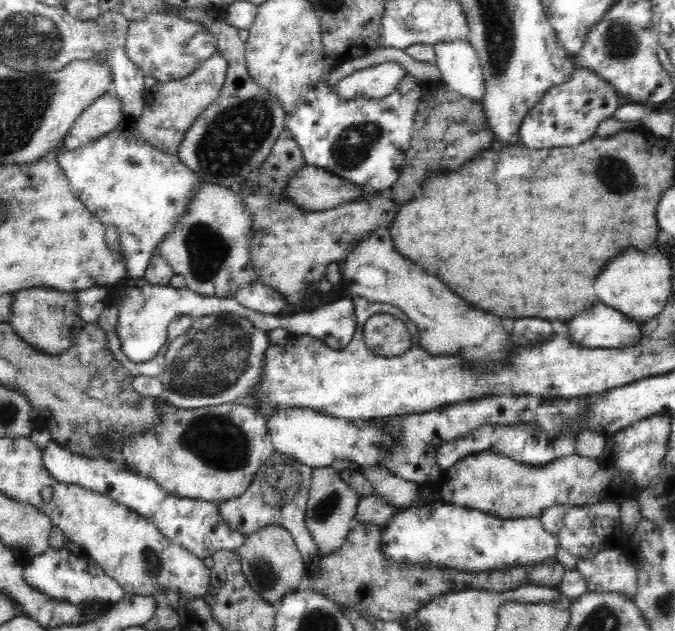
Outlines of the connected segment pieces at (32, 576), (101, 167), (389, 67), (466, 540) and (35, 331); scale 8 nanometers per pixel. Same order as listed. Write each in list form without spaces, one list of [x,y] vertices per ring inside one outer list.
[[[65,540],[60,550],[49,548],[44,554],[32,557],[27,566],[23,567],[23,578],[28,586],[34,587],[46,597],[74,606],[86,605],[91,601],[112,604],[126,596],[118,582],[106,574],[78,545],[68,540]]]
[[[126,118],[106,136],[80,146],[78,150],[56,151],[57,161],[67,177],[70,189],[84,203],[94,216],[107,226],[116,226],[119,232],[125,267],[129,278],[143,278],[146,272],[148,256],[152,256],[155,246],[166,238],[177,220],[185,213],[193,192],[202,186],[198,175],[190,171],[178,155],[165,154],[142,140],[138,133],[135,118]]]
[[[394,61],[382,62],[352,72],[334,85],[338,97],[344,99],[384,98],[392,94],[407,71]]]
[[[450,503],[410,507],[396,513],[382,530],[380,547],[386,559],[400,565],[444,565],[446,569],[481,573],[509,569],[555,559],[556,535],[550,534],[540,517],[502,519],[478,509]]]
[[[52,287],[24,289],[13,293],[9,325],[23,341],[37,351],[56,356],[66,352],[85,325],[78,315],[76,292],[66,292]]]

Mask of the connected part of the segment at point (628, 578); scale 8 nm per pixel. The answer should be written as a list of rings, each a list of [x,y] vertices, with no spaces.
[[[618,546],[602,550],[593,557],[575,557],[577,569],[586,579],[588,592],[618,592],[633,600],[637,592],[637,572]]]

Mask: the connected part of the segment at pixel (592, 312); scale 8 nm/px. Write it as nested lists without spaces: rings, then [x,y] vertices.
[[[606,304],[580,312],[567,326],[568,337],[589,349],[636,346],[642,338],[642,324]]]

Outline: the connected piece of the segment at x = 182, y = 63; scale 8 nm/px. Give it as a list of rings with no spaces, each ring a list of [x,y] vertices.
[[[162,11],[148,14],[145,20],[130,21],[124,42],[126,55],[142,74],[164,83],[186,78],[216,51],[214,35],[204,25]]]

